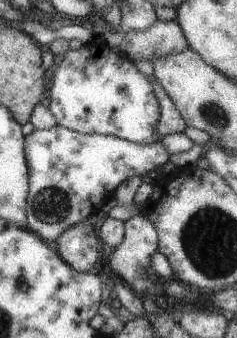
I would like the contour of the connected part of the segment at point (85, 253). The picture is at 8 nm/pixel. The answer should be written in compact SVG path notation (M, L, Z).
M94 214L75 222L67 230L63 230L52 247L57 251L59 258L75 272L87 273L97 262L97 227L91 224Z

